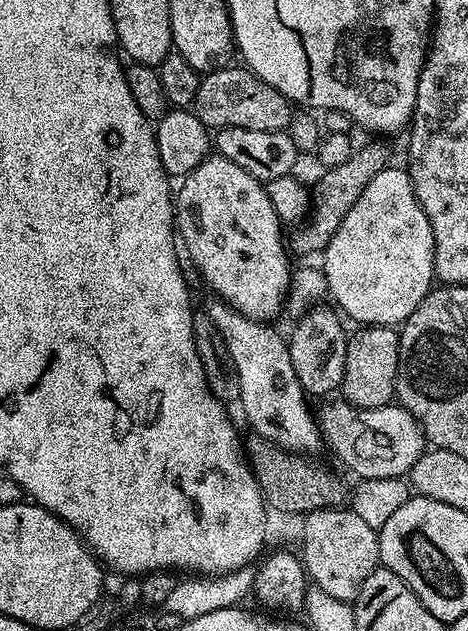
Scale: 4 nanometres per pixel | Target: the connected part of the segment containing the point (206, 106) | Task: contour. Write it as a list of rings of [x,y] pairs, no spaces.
[[[244,66],[221,68],[203,75],[192,111],[211,130],[240,126],[241,129],[269,132],[287,129],[294,113],[291,101],[286,96]]]

